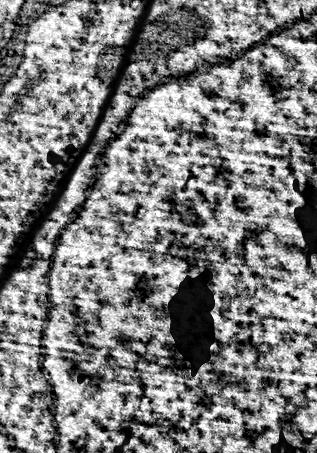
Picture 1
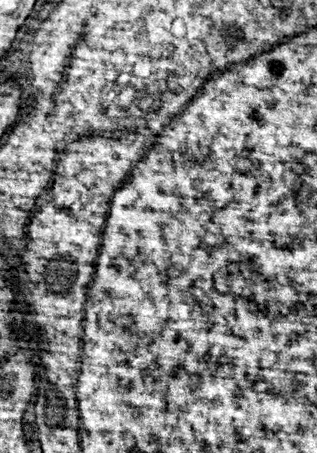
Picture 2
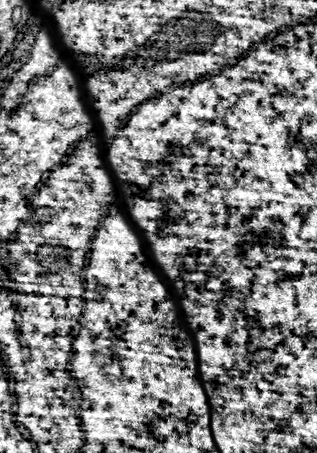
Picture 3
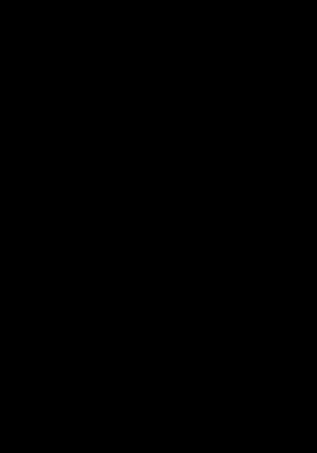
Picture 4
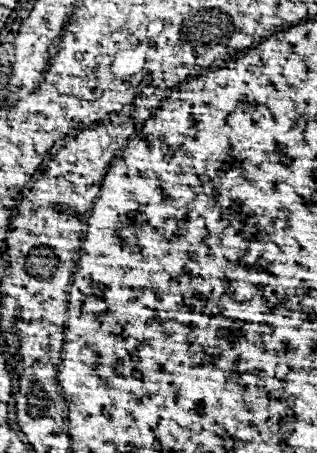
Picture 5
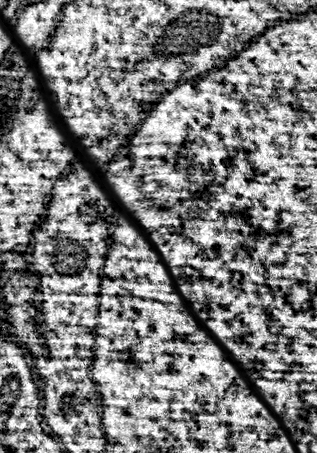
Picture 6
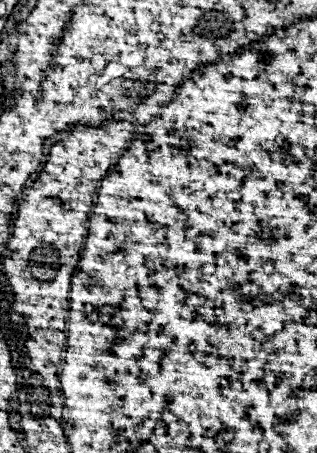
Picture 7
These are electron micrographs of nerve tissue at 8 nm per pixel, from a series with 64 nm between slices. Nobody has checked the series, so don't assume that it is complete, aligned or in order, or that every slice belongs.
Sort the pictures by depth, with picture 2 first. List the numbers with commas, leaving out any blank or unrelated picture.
2, 7, 5, 6, 3, 1

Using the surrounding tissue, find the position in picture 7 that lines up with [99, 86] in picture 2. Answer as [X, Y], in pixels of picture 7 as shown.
[87, 75]

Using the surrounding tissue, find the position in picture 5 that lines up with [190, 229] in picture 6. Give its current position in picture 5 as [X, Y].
[183, 229]

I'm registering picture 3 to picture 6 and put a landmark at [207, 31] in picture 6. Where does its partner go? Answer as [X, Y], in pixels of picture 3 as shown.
[209, 33]

